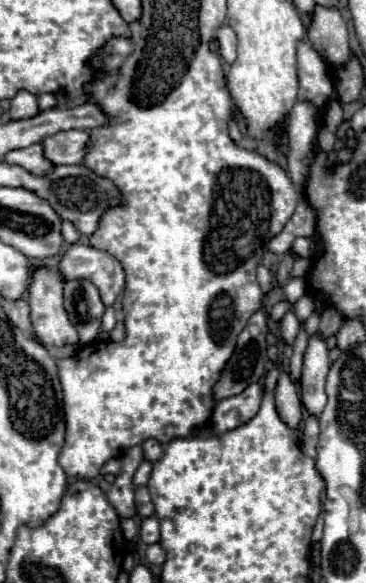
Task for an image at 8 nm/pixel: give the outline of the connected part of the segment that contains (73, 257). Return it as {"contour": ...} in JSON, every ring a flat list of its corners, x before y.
{"contour":[[70,245,58,269,62,277,68,279,90,279,100,289,104,305,112,305,124,289,124,269,120,261,110,253,92,249,92,245]]}

